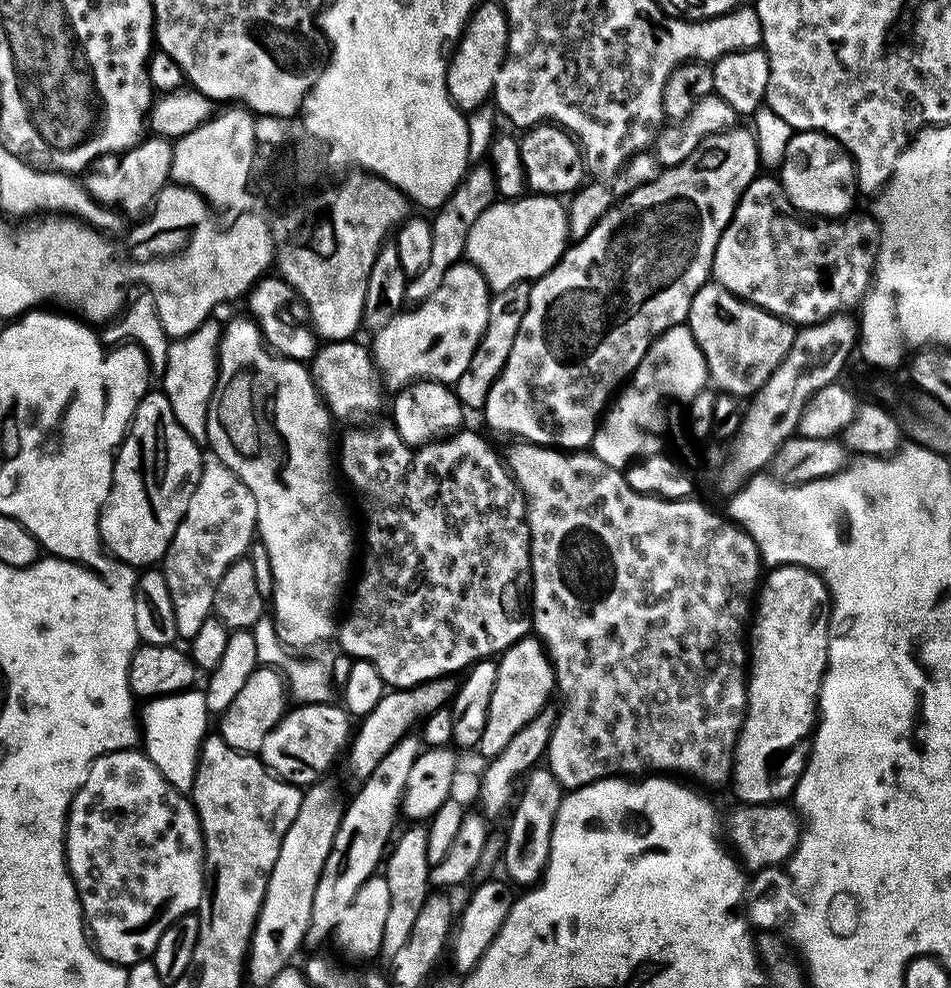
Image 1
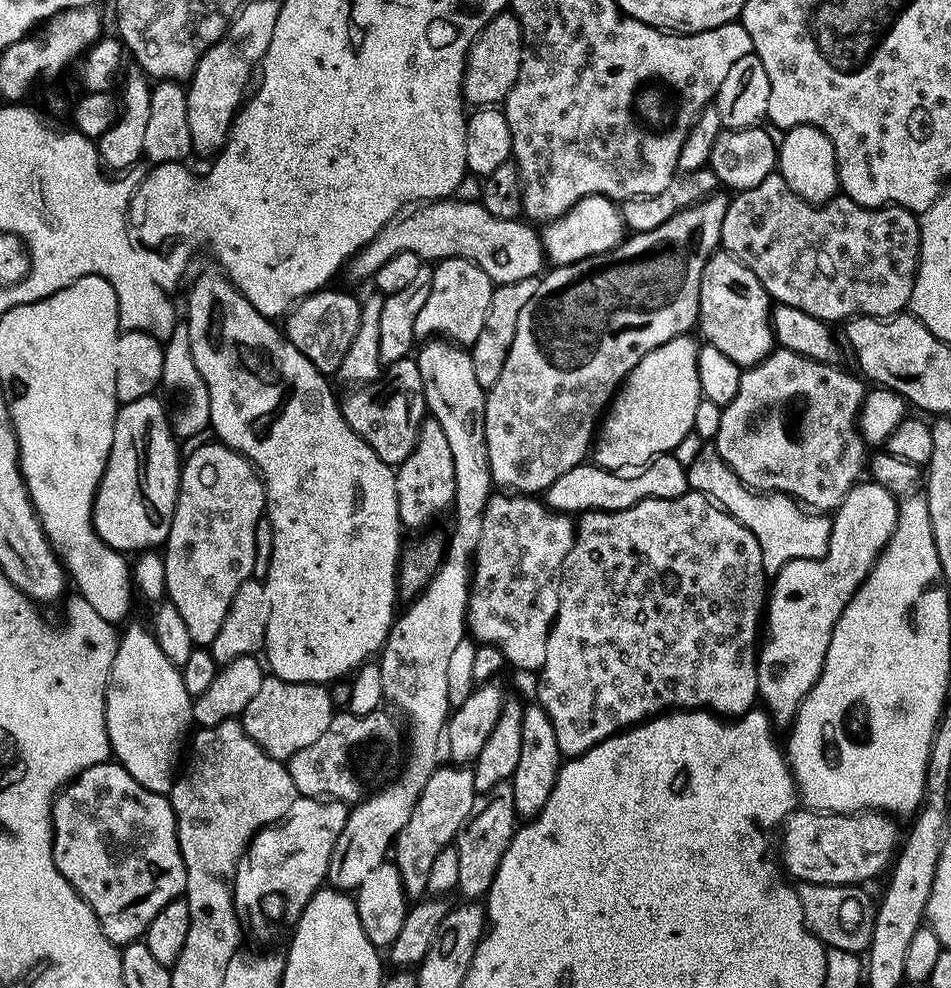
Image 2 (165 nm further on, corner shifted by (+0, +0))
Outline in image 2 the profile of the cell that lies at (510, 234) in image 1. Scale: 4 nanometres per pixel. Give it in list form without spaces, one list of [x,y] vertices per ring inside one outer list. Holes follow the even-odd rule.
[[[587,196],[557,220],[547,221],[540,232],[545,257],[553,265],[573,264],[587,256],[597,256],[617,248],[626,235],[621,209],[607,196]]]

